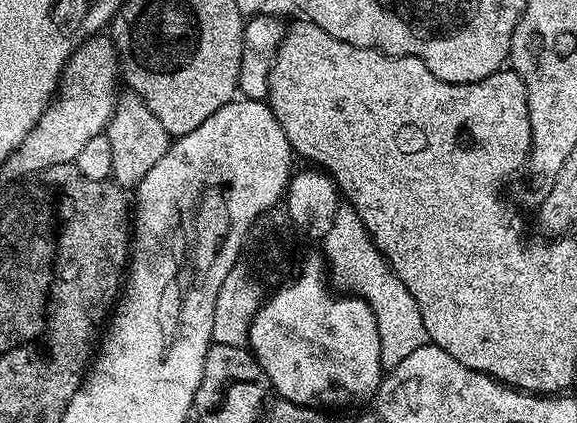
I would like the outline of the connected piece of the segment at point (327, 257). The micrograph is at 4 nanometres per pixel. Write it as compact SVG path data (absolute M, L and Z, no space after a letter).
M345 203L340 206L334 225L323 238L323 244L323 257L332 284L342 292L362 297L371 307L375 323L379 327L381 364L386 370L393 369L406 359L411 351L427 344L419 303L415 303L411 291L407 291L407 287L403 287L403 283L393 274L392 267L375 247L367 227L363 227L363 221L359 219L352 205Z

